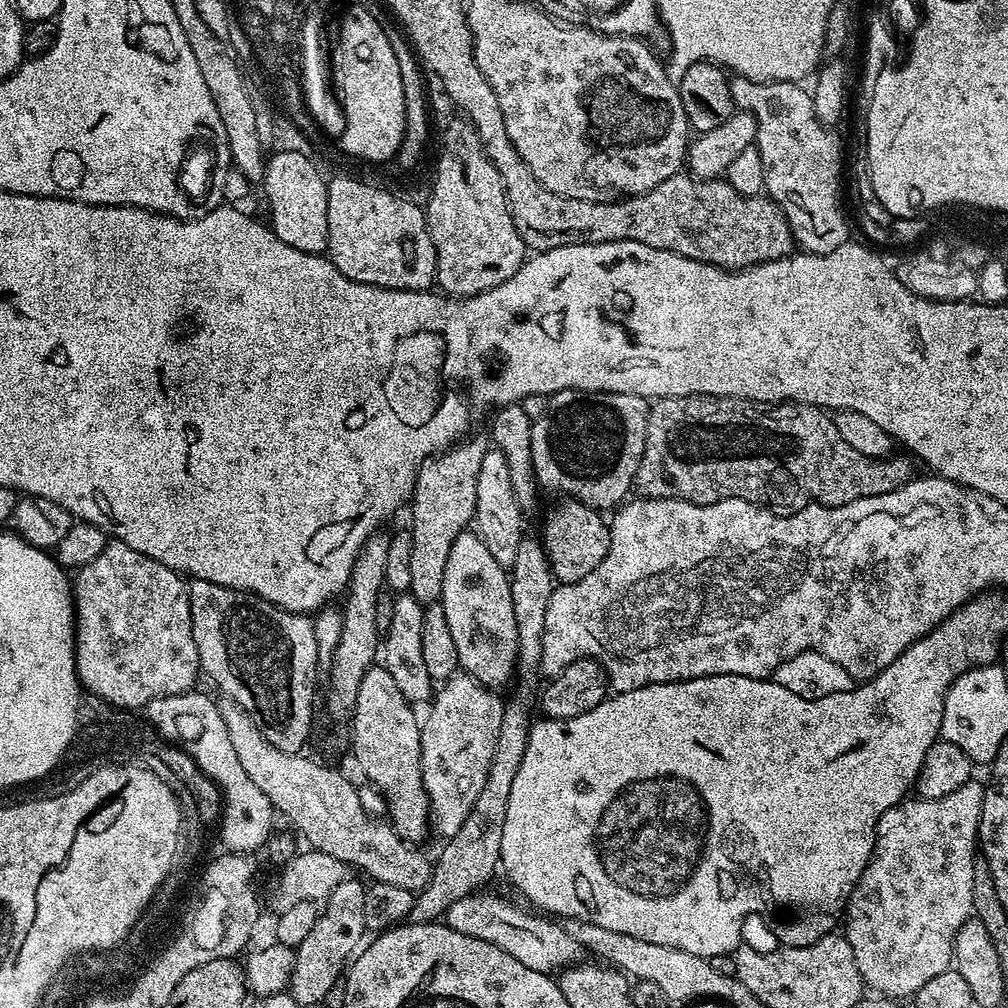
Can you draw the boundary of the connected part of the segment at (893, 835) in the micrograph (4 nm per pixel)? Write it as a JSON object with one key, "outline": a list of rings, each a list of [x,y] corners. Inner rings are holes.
{"outline":[[[976,778],[968,780],[962,786],[958,786],[952,794],[946,794],[946,798],[934,798],[933,800],[905,799],[903,802],[894,805],[890,810],[886,810],[878,818],[876,823],[876,845],[872,851],[872,857],[868,859],[866,870],[858,878],[858,882],[848,899],[846,911],[842,916],[842,932],[850,942],[850,950],[854,950],[854,962],[858,962],[858,970],[865,985],[871,991],[873,988],[876,991],[873,993],[879,994],[881,997],[915,997],[916,991],[922,986],[926,986],[926,982],[930,982],[930,978],[935,978],[937,974],[949,971],[953,967],[952,947],[954,946],[954,938],[958,934],[962,922],[966,922],[974,912],[972,909],[972,903],[974,902],[972,891],[974,885],[974,864],[975,858],[978,855],[978,837],[980,834],[980,819],[982,818],[982,802],[984,801],[985,789],[985,785],[981,781],[979,784],[978,780]]]}

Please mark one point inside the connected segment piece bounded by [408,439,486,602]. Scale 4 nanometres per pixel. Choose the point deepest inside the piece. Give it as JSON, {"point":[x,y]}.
{"point":[445,481]}

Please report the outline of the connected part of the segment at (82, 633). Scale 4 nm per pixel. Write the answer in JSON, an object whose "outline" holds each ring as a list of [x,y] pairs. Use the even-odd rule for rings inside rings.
{"outline":[[[113,539],[105,543],[104,549],[92,562],[82,566],[74,576],[74,651],[76,653],[76,677],[95,696],[100,696],[105,705],[121,710],[143,709],[156,696],[169,696],[179,692],[195,689],[196,675],[201,675],[198,646],[194,642],[194,630],[190,618],[188,602],[188,584],[181,573],[167,568],[162,562],[150,558],[146,554],[138,554],[138,550],[130,550],[122,541]]]}

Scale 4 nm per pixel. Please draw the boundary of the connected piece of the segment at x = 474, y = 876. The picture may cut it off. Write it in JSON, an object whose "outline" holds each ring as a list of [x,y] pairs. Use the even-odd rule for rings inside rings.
{"outline":[[[522,702],[505,703],[498,743],[495,746],[494,757],[491,758],[489,773],[486,774],[485,785],[482,786],[477,801],[471,807],[470,814],[462,822],[461,829],[447,839],[445,843],[447,845],[441,850],[439,858],[436,858],[431,882],[417,893],[412,910],[407,917],[409,923],[424,924],[437,921],[447,913],[452,902],[485,887],[487,885],[485,883],[499,869],[506,809],[515,775],[518,774],[526,754],[526,746],[529,745],[531,725],[532,717],[530,718],[528,705]]]}

